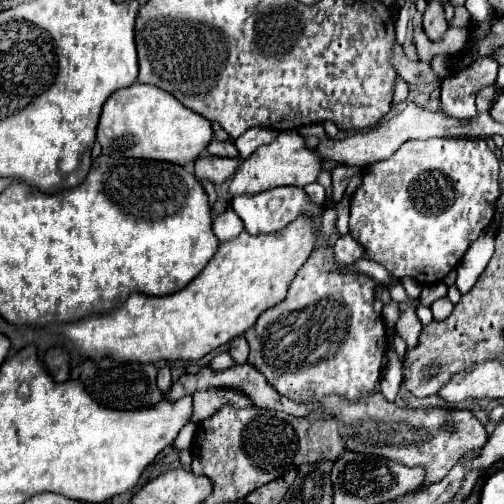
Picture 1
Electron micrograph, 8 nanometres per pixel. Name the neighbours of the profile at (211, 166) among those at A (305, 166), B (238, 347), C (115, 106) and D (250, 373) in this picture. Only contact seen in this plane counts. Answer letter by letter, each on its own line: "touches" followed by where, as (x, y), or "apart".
A: touches (236, 169)
B: apart
C: touches (199, 156)
D: apart

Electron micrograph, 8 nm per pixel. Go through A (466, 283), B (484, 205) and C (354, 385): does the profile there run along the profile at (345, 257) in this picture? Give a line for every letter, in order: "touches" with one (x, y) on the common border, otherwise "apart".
A: apart
B: touches (357, 243)
C: touches (332, 255)

